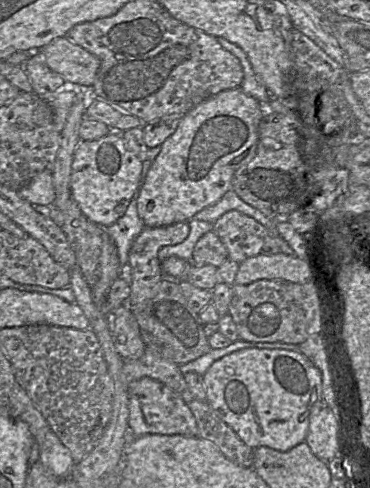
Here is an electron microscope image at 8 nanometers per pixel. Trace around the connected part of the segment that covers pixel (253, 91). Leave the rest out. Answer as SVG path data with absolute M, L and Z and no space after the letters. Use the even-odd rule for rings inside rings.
M217 38L218 43L223 49L235 56L243 68L244 78L240 86L241 90L256 99L259 103L269 103L271 99L278 99L273 97L263 84L257 79L252 65L248 60L246 53L237 45L229 42L224 38Z

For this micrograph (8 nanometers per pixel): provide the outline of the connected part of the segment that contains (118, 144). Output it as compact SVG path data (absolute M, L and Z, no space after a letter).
M111 131L97 140L81 140L71 165L72 198L83 215L101 227L114 224L125 214L140 181L143 161L125 147L121 133Z

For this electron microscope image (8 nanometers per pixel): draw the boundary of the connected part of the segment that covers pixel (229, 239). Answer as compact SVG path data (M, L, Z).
M229 211L223 214L213 224L213 231L226 247L228 258L237 263L241 263L250 257L261 254L264 240L270 235L267 228L261 223L239 211Z

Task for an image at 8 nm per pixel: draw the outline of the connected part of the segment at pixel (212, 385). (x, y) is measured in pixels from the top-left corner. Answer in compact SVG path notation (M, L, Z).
M244 348L216 360L202 378L209 406L252 449L266 446L279 451L288 451L304 442L311 418L323 406L327 406L322 396L321 371L301 352Z

